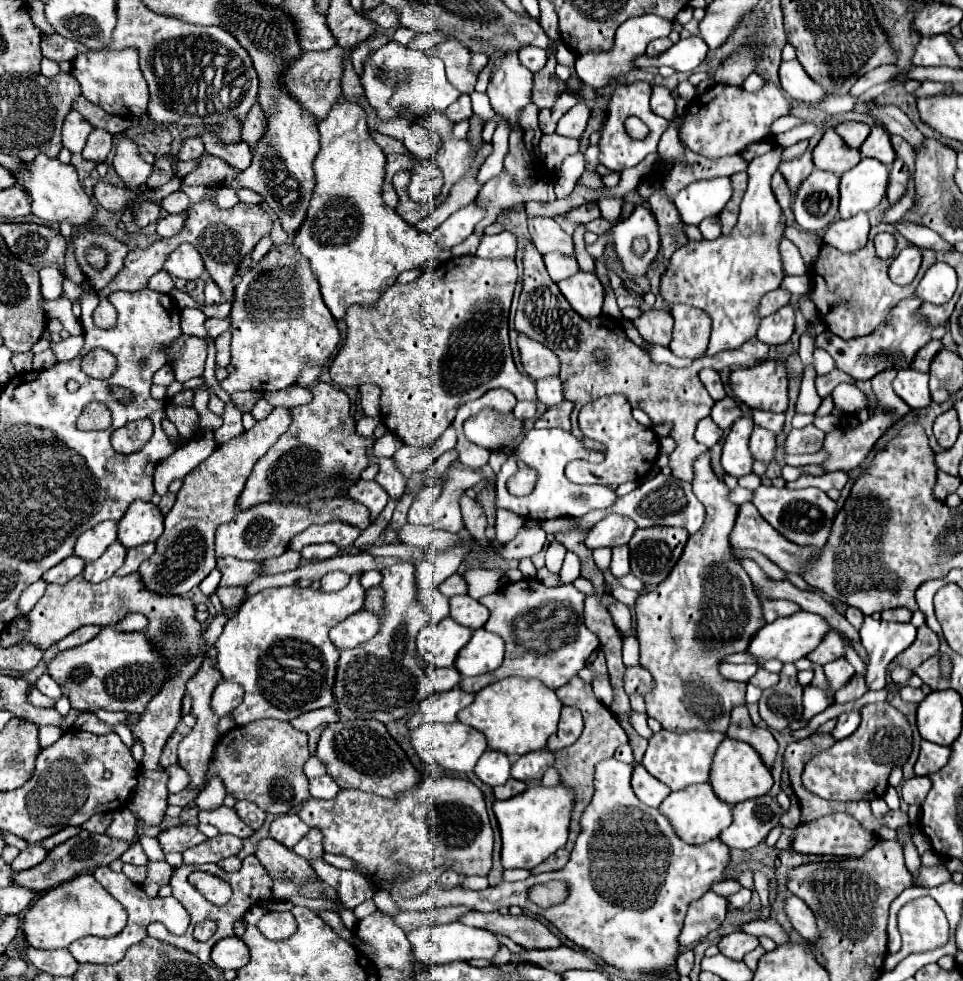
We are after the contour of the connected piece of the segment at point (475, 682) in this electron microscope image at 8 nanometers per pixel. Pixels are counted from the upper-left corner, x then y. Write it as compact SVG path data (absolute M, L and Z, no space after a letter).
M536 578L508 582L508 586L502 586L494 594L482 596L480 602L490 610L484 628L504 638L506 656L502 666L492 674L462 678L460 688L476 694L488 684L508 676L538 678L554 690L564 686L586 666L590 654L600 646L596 634L584 626L584 598L586 594L572 584L548 588Z

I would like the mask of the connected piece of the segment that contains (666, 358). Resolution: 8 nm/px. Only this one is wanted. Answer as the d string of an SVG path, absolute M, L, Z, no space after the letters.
M648 346L648 348L644 348L644 350L648 352L652 364L670 364L670 366L678 366L678 368L690 364L688 358L674 356L672 350L668 350L668 348L664 348L664 346Z

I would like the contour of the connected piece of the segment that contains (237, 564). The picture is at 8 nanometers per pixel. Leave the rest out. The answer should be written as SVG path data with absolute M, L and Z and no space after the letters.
M222 558L218 560L218 568L222 572L220 588L228 586L248 586L262 574L262 562L244 562L236 558Z

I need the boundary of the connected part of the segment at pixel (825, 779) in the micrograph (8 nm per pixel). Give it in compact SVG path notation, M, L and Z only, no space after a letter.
M888 702L866 704L858 730L836 742L832 748L816 754L802 772L802 784L808 792L824 800L872 800L884 796L890 770L904 766L912 752L912 728L908 718Z

